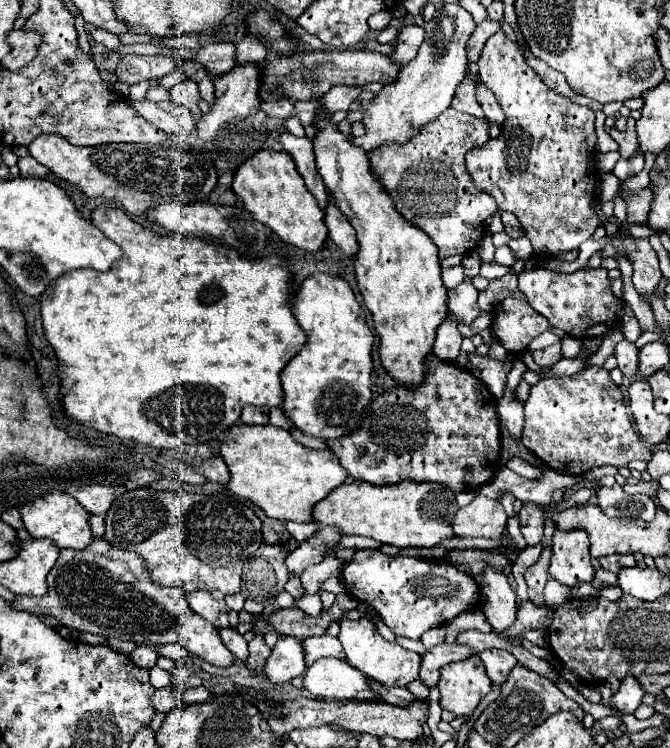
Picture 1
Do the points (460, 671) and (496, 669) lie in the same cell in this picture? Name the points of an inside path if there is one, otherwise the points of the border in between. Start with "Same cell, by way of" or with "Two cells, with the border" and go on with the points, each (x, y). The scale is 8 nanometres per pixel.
Two cells, with the border (479, 655), (487, 676), (489, 676), (492, 682), (491, 692), (481, 702)

